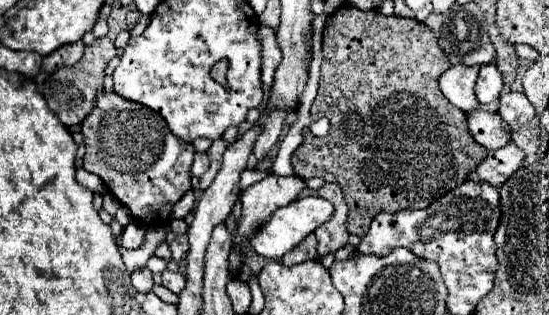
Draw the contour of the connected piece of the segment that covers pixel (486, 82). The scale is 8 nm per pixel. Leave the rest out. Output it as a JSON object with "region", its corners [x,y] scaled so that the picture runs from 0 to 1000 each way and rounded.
{"region":[[[898,203],[876,210],[872,248],[865,267],[869,317],[876,330],[891,330],[913,305],[913,286],[916,286],[916,248],[913,248],[913,229],[905,222],[905,210],[898,210]]]}

